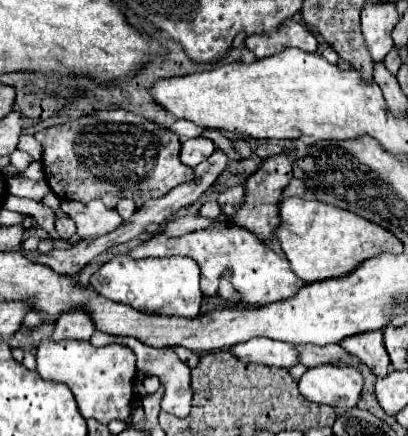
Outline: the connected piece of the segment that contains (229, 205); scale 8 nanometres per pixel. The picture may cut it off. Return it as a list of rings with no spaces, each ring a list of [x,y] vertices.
[[[235,185],[235,187],[229,187],[227,191],[219,193],[217,203],[219,203],[219,207],[221,207],[221,211],[225,215],[233,215],[237,209],[241,209],[243,199],[245,199],[245,187],[243,185]]]

